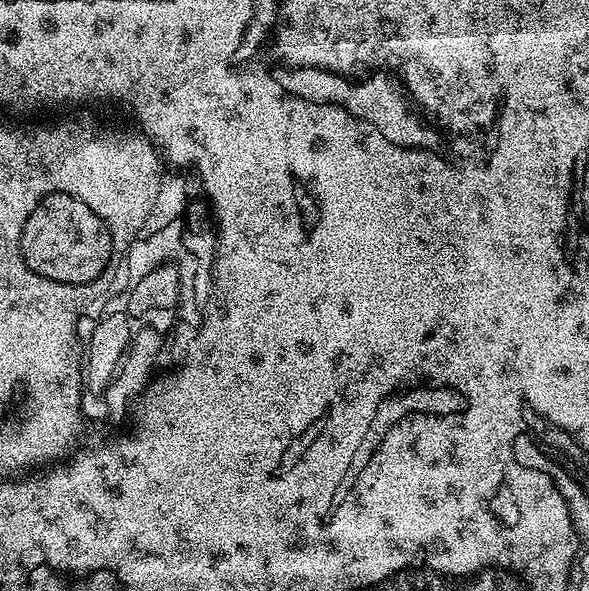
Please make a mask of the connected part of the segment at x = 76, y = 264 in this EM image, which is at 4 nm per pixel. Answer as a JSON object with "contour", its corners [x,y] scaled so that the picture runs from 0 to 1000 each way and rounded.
{"contour":[[[75,323],[75,330],[48,350],[48,364],[41,364],[41,377],[34,377],[27,438],[34,438],[34,452],[41,452],[48,465],[61,465],[61,472],[75,472],[75,479],[95,479],[95,486],[163,486],[177,465],[190,465],[209,442],[199,426],[209,409],[190,398],[183,364],[170,364],[143,330],[129,330],[129,323]]]}

